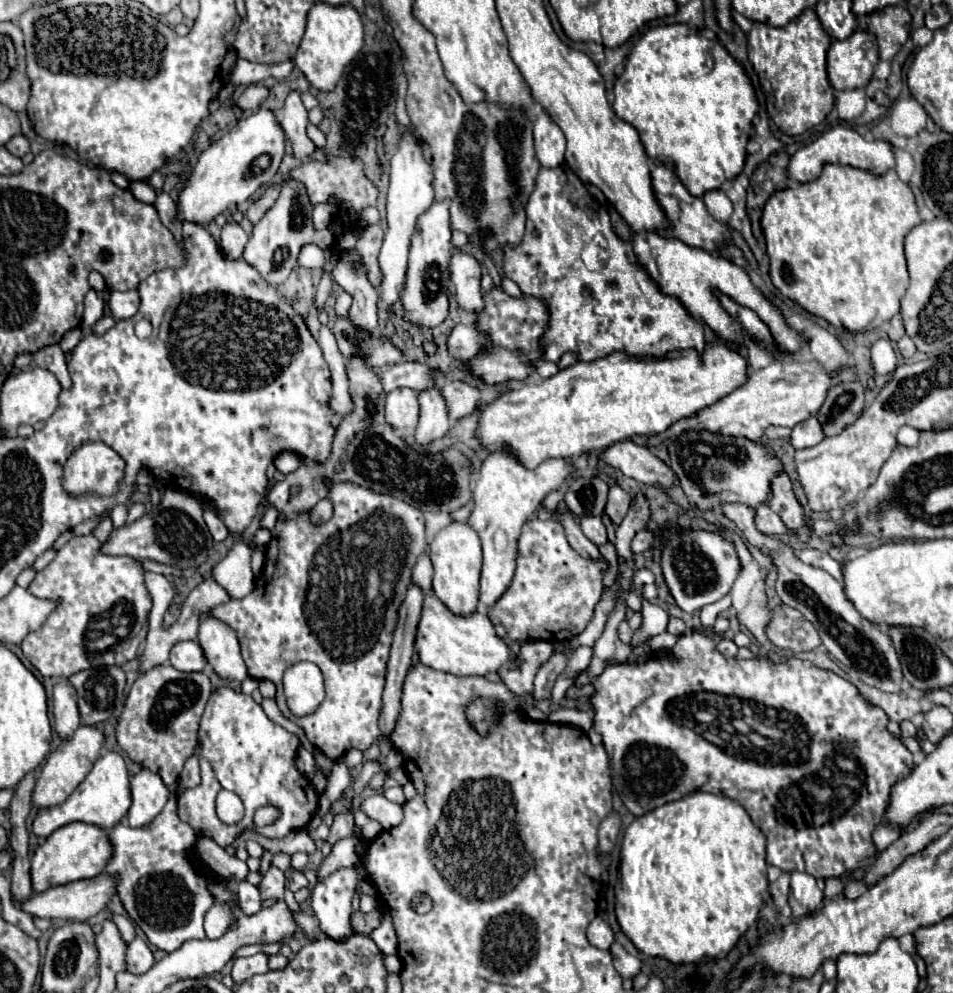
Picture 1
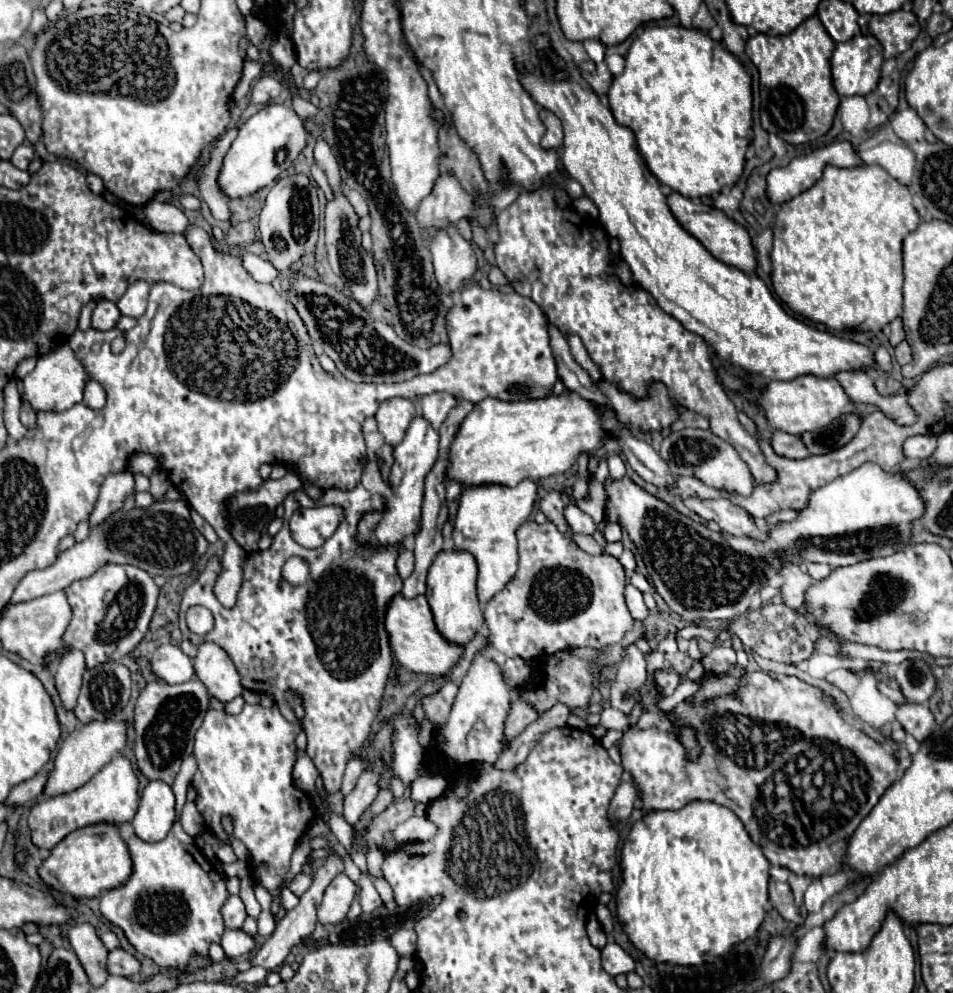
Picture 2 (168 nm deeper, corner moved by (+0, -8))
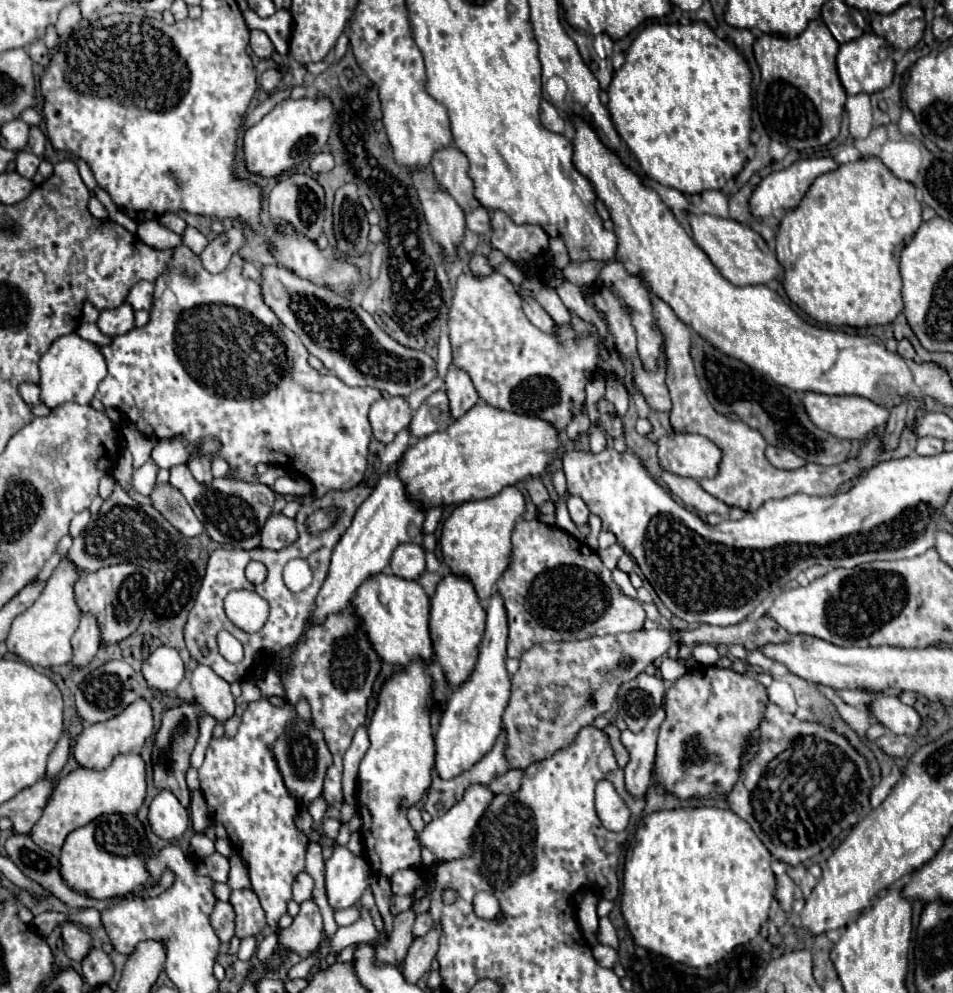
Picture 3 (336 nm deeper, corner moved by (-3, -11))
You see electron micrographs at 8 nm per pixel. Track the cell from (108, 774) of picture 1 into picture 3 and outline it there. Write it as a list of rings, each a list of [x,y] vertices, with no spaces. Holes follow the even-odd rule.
[[[138,753],[116,755],[114,761],[102,771],[78,767],[58,781],[54,795],[46,805],[42,817],[32,827],[30,837],[40,849],[58,857],[60,847],[68,833],[106,813],[136,813],[144,803],[144,797],[146,797],[146,763]]]

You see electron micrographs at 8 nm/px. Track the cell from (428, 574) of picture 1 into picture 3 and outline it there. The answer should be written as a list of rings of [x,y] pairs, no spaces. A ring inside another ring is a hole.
[[[402,543],[394,549],[390,571],[402,579],[418,579],[426,571],[424,551],[416,543]]]

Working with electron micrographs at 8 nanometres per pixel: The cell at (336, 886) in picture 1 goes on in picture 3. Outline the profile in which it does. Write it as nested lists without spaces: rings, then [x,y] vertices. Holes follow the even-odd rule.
[[[338,845],[326,861],[326,893],[332,909],[354,905],[364,889],[370,885],[372,871],[364,857]]]

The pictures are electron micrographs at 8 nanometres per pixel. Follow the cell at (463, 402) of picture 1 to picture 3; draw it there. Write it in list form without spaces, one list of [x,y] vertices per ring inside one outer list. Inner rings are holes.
[[[444,391],[432,393],[414,413],[408,429],[412,439],[422,439],[434,431],[444,431],[452,423],[448,397]]]

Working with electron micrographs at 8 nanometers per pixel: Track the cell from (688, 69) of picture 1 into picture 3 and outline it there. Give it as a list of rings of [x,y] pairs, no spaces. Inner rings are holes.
[[[692,21],[688,25],[678,23],[662,24],[658,22],[646,25],[638,37],[632,41],[630,49],[626,51],[624,65],[614,73],[612,83],[608,87],[608,111],[612,117],[612,123],[620,135],[620,139],[626,143],[626,147],[634,153],[638,159],[640,171],[650,179],[656,181],[664,187],[674,187],[682,191],[684,195],[692,193],[702,193],[708,189],[722,189],[728,179],[736,177],[746,161],[746,149],[750,145],[750,113],[752,113],[752,103],[750,103],[750,67],[744,61],[744,57],[724,39],[716,37],[716,33],[708,27],[704,21]]]

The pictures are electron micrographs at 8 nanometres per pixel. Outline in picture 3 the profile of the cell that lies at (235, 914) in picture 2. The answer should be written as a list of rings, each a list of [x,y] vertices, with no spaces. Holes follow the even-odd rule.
[[[218,901],[214,905],[214,911],[210,915],[210,925],[214,933],[218,935],[220,941],[230,941],[234,937],[234,927],[232,927],[232,905]]]

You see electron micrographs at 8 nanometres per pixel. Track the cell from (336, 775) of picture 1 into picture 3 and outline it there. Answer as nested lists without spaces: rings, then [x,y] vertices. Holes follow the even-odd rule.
[[[300,873],[292,885],[292,895],[296,903],[304,903],[308,899],[312,899],[312,889],[314,889],[314,881],[308,873]]]

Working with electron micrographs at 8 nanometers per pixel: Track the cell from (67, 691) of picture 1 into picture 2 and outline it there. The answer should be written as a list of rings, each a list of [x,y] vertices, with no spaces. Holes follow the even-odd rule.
[[[67,652],[55,668],[55,688],[61,698],[61,706],[71,712],[77,706],[81,690],[81,676],[85,672],[85,660],[81,652]]]

